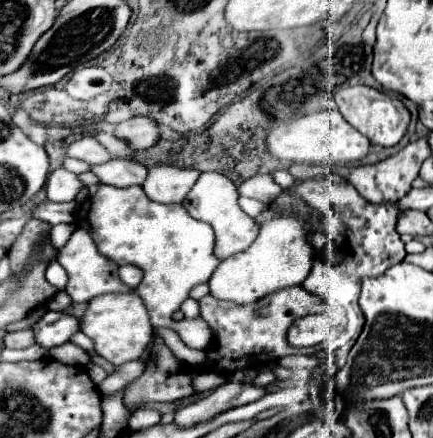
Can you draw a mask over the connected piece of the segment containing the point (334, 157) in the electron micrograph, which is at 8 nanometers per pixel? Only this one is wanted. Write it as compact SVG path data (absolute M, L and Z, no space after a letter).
M317 111L291 121L289 125L277 125L267 135L267 149L275 159L287 159L293 163L355 163L369 151L369 141L353 129L339 111Z

